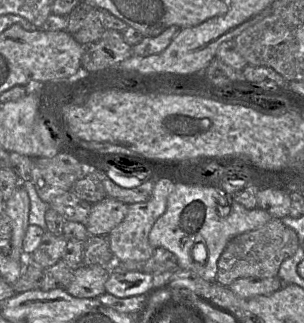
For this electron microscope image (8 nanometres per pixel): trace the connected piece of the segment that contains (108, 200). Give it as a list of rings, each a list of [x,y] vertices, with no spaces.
[[[108,196],[92,204],[90,214],[84,223],[88,234],[108,235],[124,219],[127,210],[128,204]]]

